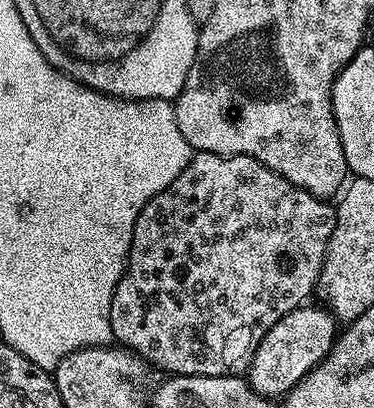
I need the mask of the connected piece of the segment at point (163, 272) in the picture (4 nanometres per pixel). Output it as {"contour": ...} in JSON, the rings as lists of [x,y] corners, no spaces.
{"contour":[[[195,153],[184,172],[164,188],[140,212],[134,225],[134,235],[130,245],[130,256],[126,260],[126,270],[116,284],[116,292],[110,305],[110,323],[117,345],[132,350],[145,358],[151,367],[166,370],[167,375],[199,374],[200,376],[224,376],[242,372],[249,367],[254,349],[264,340],[266,333],[288,312],[298,309],[307,301],[309,294],[315,293],[318,277],[324,264],[328,240],[334,231],[336,210],[325,198],[314,198],[304,188],[296,188],[284,180],[272,168],[260,164],[252,156],[243,154],[204,154]]]}

